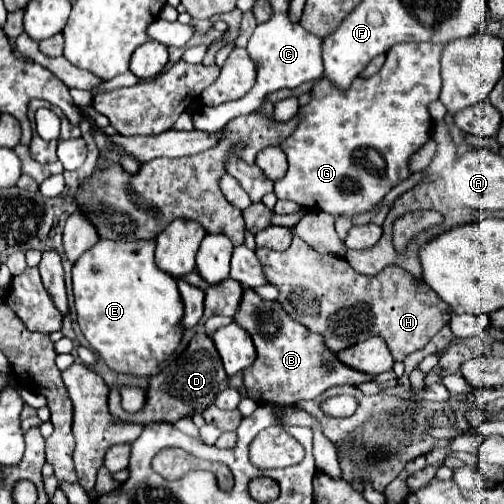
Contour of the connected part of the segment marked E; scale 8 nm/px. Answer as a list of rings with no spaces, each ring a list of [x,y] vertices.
[[[100,239],[90,251],[86,251],[72,269],[74,299],[78,325],[90,343],[90,347],[106,361],[106,365],[120,373],[132,375],[154,375],[158,365],[172,355],[178,347],[182,333],[178,331],[178,321],[182,319],[182,301],[178,297],[176,279],[162,273],[154,265],[154,241],[108,241]]]

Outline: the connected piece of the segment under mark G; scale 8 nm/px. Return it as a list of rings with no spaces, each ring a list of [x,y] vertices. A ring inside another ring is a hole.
[[[428,41],[428,43],[400,43],[400,45],[394,45],[394,49],[390,49],[388,55],[386,55],[386,63],[384,63],[384,67],[380,69],[380,73],[376,73],[376,75],[370,77],[370,79],[362,79],[362,77],[360,77],[360,79],[354,81],[354,85],[346,91],[346,95],[344,95],[344,91],[336,91],[326,79],[320,79],[320,81],[314,85],[314,89],[312,89],[312,101],[310,101],[308,105],[300,107],[300,125],[296,127],[296,131],[294,131],[288,139],[284,139],[284,141],[280,143],[280,147],[284,149],[286,157],[288,157],[288,171],[286,171],[286,175],[284,175],[282,179],[278,179],[278,181],[274,183],[274,193],[276,193],[276,197],[278,197],[278,199],[294,201],[294,203],[298,203],[298,205],[302,205],[302,207],[310,207],[310,209],[314,209],[314,205],[316,205],[320,211],[326,211],[326,213],[332,213],[332,215],[346,215],[346,217],[350,217],[350,215],[358,215],[358,213],[370,211],[396,183],[400,183],[402,179],[406,179],[406,177],[410,175],[410,171],[408,171],[408,167],[406,167],[408,157],[410,157],[412,153],[416,153],[422,145],[426,145],[428,139],[430,139],[432,117],[430,117],[430,113],[428,113],[428,103],[434,101],[434,99],[438,99],[440,89],[442,89],[442,77],[440,77],[440,57],[442,57],[442,51],[444,51],[444,45],[442,45],[442,43],[430,43],[430,41]],[[368,149],[374,149],[374,151],[382,157],[382,163],[384,163],[384,165],[380,165],[380,167],[372,165],[372,163],[368,161],[368,157],[366,157],[366,151],[368,151]]]

